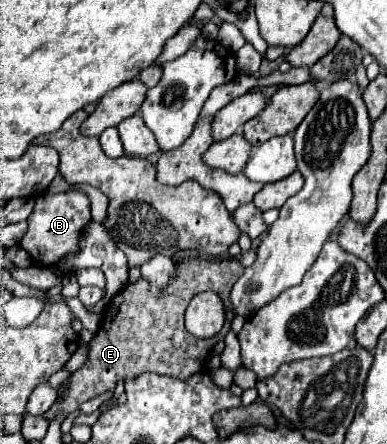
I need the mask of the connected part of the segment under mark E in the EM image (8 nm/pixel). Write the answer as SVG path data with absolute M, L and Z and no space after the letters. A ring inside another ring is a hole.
M202 255L184 257L174 265L178 267L178 275L170 281L170 287L166 287L166 291L162 291L160 297L150 295L150 283L146 283L146 279L142 277L136 283L128 283L114 297L108 311L104 313L102 327L98 329L94 341L90 343L88 359L78 371L72 373L72 381L66 397L52 405L52 409L44 415L46 419L52 421L58 415L58 411L66 411L70 415L84 401L94 399L106 393L108 389L114 389L120 379L134 379L144 371L174 375L178 379L186 379L188 375L202 371L202 359L206 365L212 347L226 337L226 333L230 331L230 323L236 317L230 307L230 291L234 285L234 277L238 279L244 273L244 267L240 265L238 259L220 259L220 257L214 259ZM206 289L222 297L226 305L226 323L218 335L210 339L198 339L186 331L184 311L190 299Z

